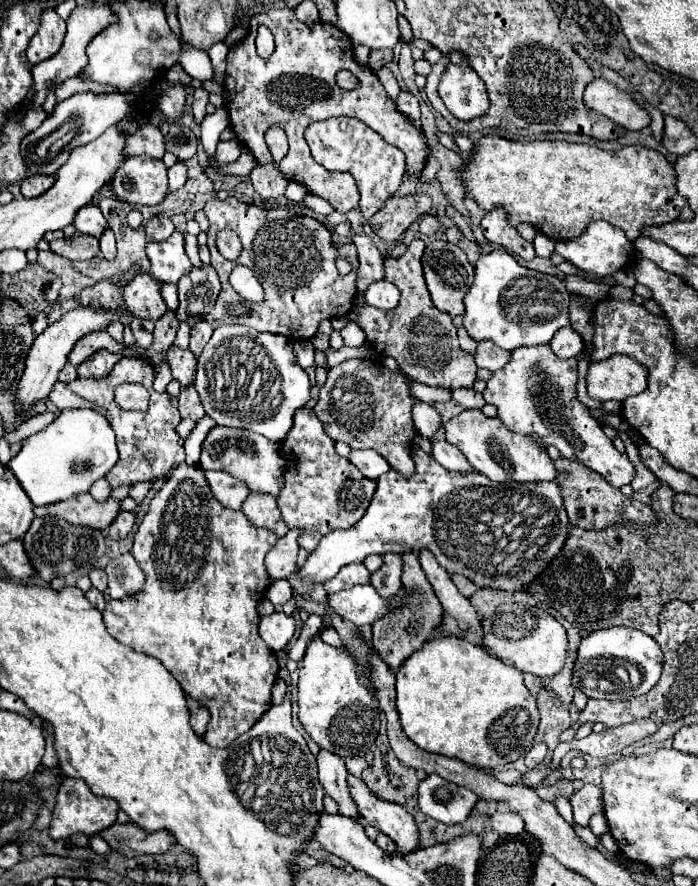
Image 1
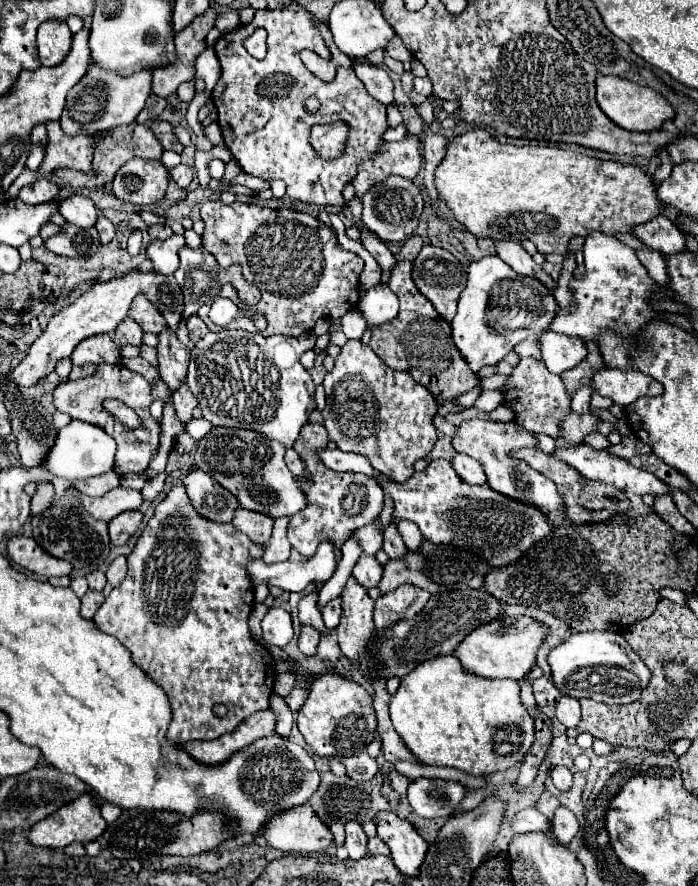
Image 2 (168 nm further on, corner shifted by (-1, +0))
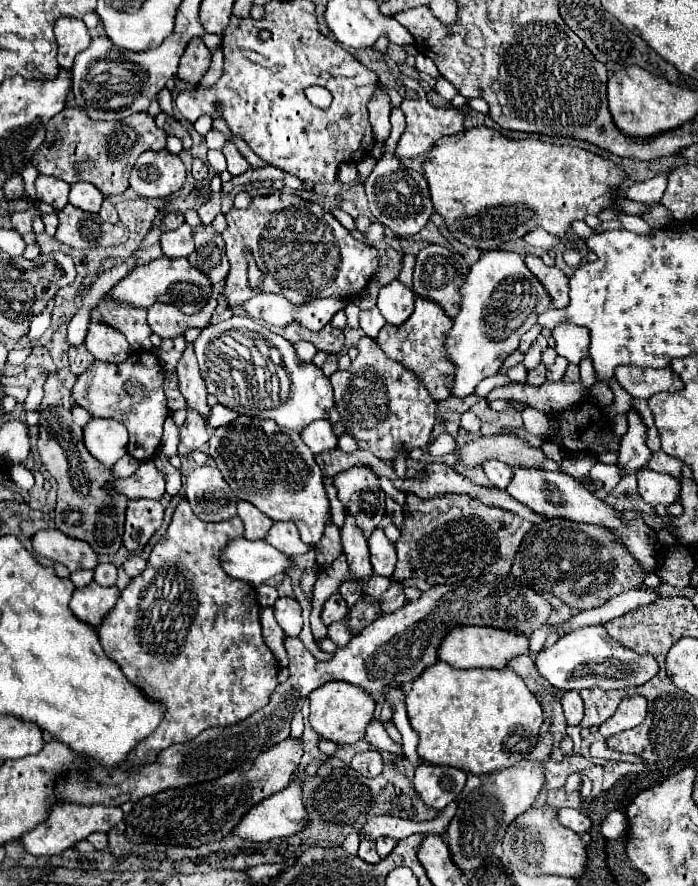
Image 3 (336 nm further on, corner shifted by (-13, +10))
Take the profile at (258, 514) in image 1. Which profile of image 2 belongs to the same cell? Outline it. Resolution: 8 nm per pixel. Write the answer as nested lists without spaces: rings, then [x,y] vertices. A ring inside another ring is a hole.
[[[238,508],[232,524],[238,530],[242,530],[250,540],[254,540],[256,544],[266,544],[272,536],[274,520],[270,520],[270,516],[262,516],[260,512],[250,512],[246,508]]]

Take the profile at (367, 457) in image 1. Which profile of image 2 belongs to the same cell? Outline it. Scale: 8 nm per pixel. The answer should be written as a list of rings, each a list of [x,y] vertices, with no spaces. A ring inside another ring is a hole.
[[[322,450],[318,452],[320,460],[330,468],[330,470],[338,470],[338,472],[362,472],[366,476],[374,476],[374,468],[370,464],[370,460],[366,460],[366,456],[358,456],[358,454],[350,454],[350,452],[342,452],[342,450]]]

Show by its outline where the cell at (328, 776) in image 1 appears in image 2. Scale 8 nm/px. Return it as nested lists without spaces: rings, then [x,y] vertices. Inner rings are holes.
[[[348,820],[346,826],[344,826],[344,830],[346,830],[344,848],[348,850],[350,860],[360,860],[360,858],[364,858],[364,856],[368,854],[368,852],[366,852],[366,842],[368,842],[368,838],[366,838],[366,834],[364,834],[364,830],[362,830],[362,824],[358,824],[356,820]]]

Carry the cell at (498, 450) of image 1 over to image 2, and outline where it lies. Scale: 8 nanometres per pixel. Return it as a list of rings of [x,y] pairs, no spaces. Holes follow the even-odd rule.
[[[480,418],[464,420],[456,428],[456,434],[452,436],[452,446],[456,452],[464,452],[482,464],[486,472],[486,480],[492,490],[502,492],[504,496],[510,496],[514,500],[536,504],[542,512],[552,514],[564,510],[562,498],[556,492],[556,484],[548,476],[534,472],[526,462],[512,456],[512,452],[518,448],[536,448],[536,442],[538,442],[536,434],[522,428],[516,422],[494,422],[494,420],[480,420]]]

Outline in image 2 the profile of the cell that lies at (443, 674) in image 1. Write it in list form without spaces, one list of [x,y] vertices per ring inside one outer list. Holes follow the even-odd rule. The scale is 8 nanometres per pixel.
[[[454,654],[434,656],[408,672],[390,700],[390,716],[420,764],[452,766],[468,774],[488,776],[512,768],[534,742],[534,720],[520,700],[520,684],[466,674]]]

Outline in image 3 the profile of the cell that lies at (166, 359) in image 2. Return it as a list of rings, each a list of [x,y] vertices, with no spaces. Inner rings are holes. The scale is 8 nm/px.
[[[188,344],[182,360],[176,366],[176,376],[180,380],[180,392],[186,400],[186,406],[202,414],[204,420],[210,416],[210,406],[206,404],[206,386],[198,370],[198,362],[192,350],[192,344]]]

